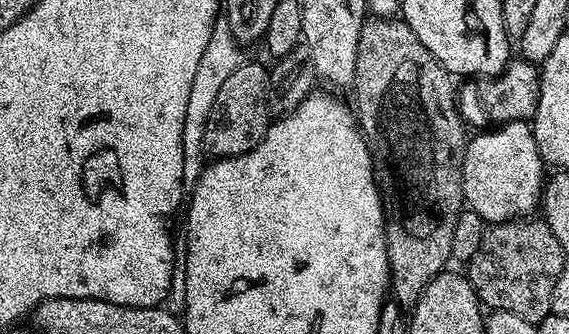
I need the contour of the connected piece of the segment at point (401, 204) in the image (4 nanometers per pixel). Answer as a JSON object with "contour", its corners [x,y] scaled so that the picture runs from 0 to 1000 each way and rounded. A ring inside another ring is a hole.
{"contour":[[[650,54],[633,90],[622,213],[626,356],[636,407],[650,443],[664,569],[677,602],[678,757],[685,787],[685,859],[691,895],[708,928],[726,925],[745,868],[793,787],[794,689],[801,653],[815,632],[812,596],[812,476],[819,458],[822,404],[798,302],[793,219],[724,102],[705,54]]]}

